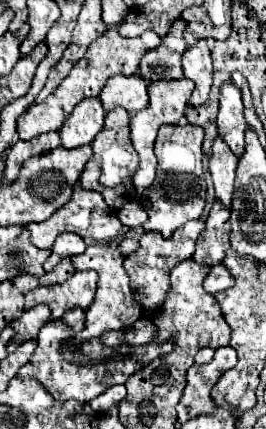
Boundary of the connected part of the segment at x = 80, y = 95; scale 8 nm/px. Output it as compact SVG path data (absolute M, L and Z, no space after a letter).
M108 30L104 32L98 40L94 40L86 54L76 62L76 66L72 68L72 72L62 80L62 84L42 102L42 104L32 104L20 118L18 118L18 134L22 140L30 140L38 134L44 134L44 132L50 132L50 130L60 130L62 122L72 114L72 110L76 108L76 104L80 104L82 100L86 98L92 98L92 96L100 96L106 80L114 74L124 74L124 76L130 76L130 74L136 74L138 72L138 64L140 64L140 58L156 48L160 44L160 36L154 34L154 30L148 30L144 32L142 36L138 38L122 38L116 30Z

